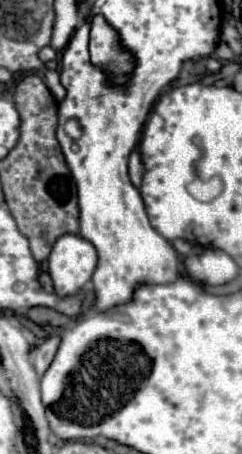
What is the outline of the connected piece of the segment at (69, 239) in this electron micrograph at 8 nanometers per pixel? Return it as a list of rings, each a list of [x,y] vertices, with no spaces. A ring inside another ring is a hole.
[[[61,236],[49,256],[49,276],[57,296],[77,294],[93,276],[97,250],[81,236]]]

